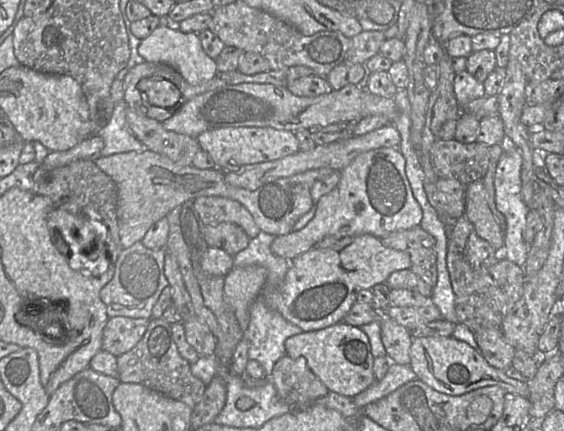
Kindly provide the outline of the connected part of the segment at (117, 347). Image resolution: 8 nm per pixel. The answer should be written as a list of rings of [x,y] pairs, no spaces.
[[[111,317],[102,338],[102,349],[116,357],[130,351],[144,336],[151,320],[145,318]]]

